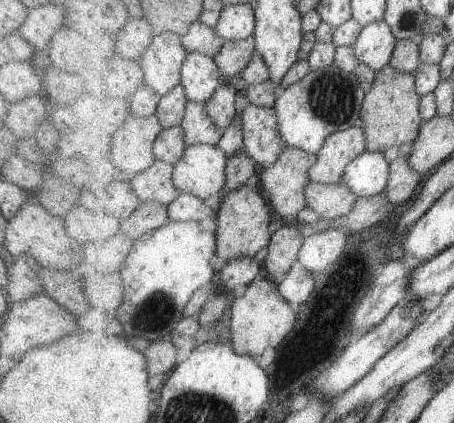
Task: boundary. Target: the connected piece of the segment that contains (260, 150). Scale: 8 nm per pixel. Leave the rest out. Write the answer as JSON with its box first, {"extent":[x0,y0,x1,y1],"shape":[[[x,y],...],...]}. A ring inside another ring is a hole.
{"extent":[242,105,287,166],"shape":[[[248,105],[242,110],[242,126],[244,126],[245,150],[256,160],[260,166],[274,166],[280,158],[280,154],[287,147],[282,134],[276,110],[258,105]]]}

